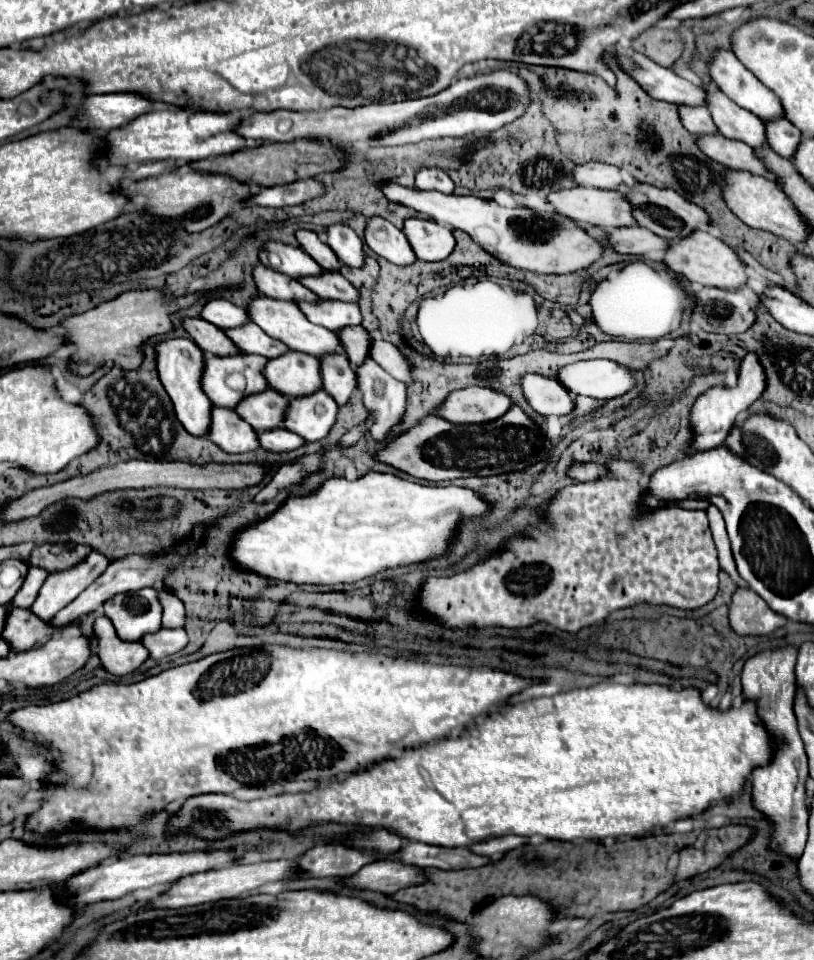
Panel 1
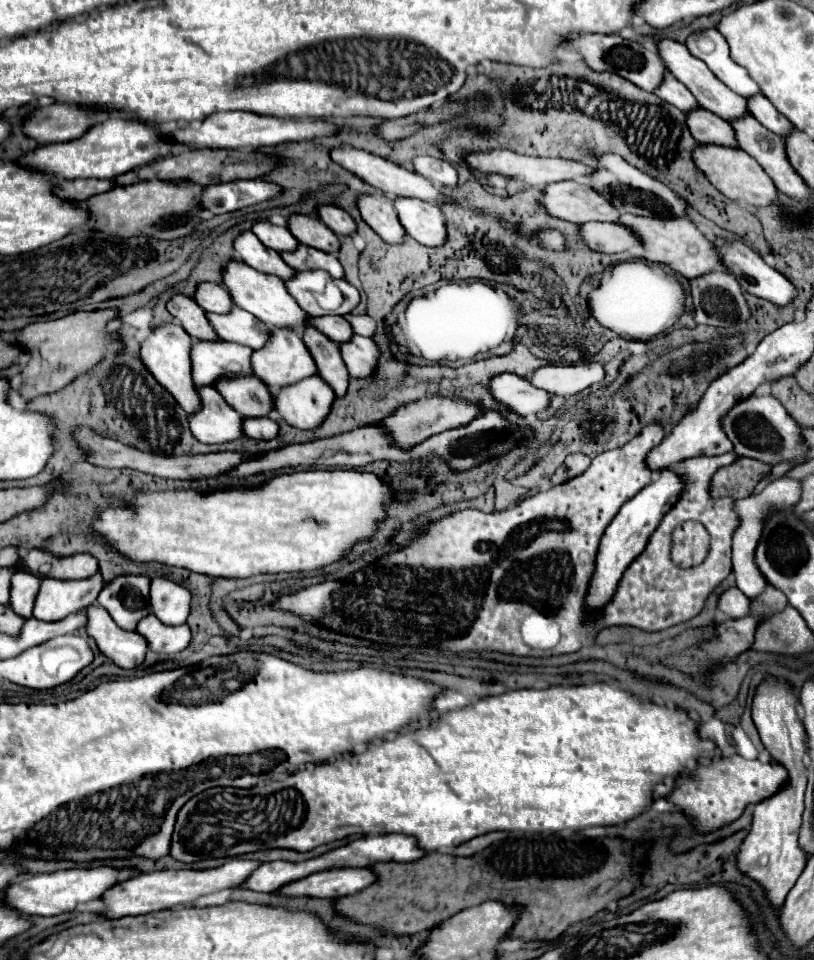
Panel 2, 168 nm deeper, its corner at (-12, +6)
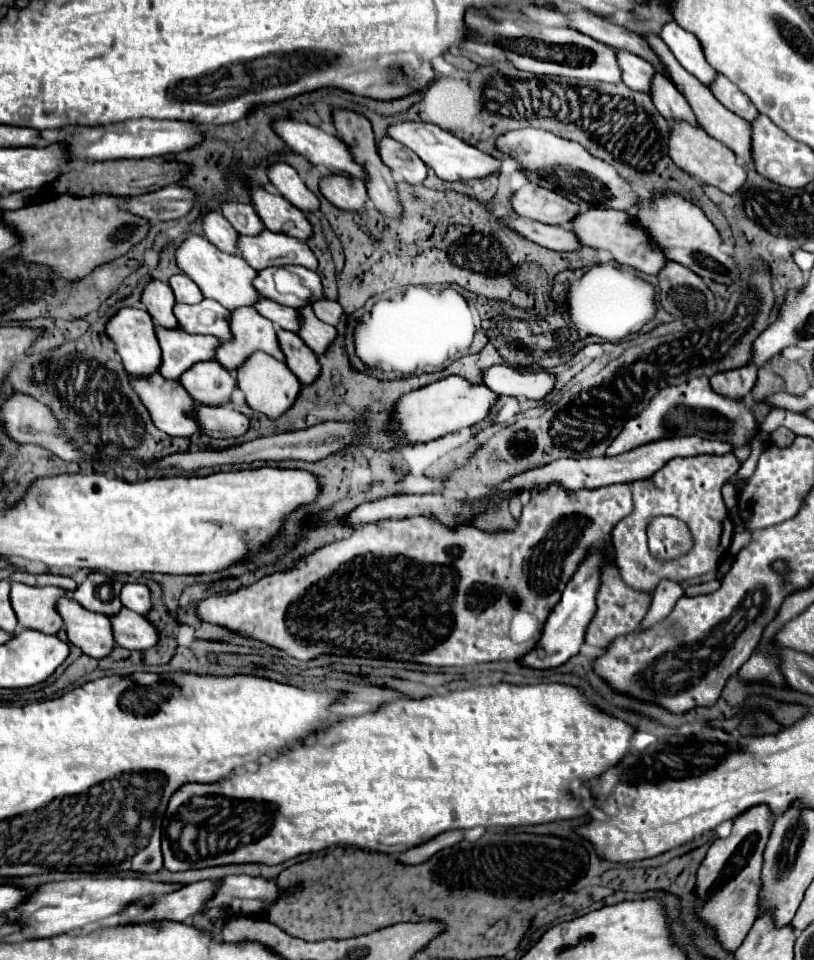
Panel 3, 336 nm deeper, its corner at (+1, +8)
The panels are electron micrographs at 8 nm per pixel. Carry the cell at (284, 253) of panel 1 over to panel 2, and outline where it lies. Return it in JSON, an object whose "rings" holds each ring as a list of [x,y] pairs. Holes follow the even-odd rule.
{"rings":[[[260,220],[252,226],[252,232],[260,238],[262,244],[276,252],[292,252],[298,246],[298,240],[290,234],[288,228],[274,226],[270,220]]]}

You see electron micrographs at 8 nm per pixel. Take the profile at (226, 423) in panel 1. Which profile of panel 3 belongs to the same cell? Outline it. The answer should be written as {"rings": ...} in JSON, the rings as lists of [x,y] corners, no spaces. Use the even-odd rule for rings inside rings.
{"rings":[[[153,374],[151,378],[133,378],[131,384],[133,384],[135,392],[139,394],[139,398],[143,398],[143,404],[147,406],[147,410],[151,410],[151,418],[153,418],[155,426],[159,426],[159,430],[167,432],[169,436],[183,436],[183,438],[201,434],[199,420],[191,416],[191,412],[197,408],[197,404],[191,398],[191,394],[187,394],[187,390],[181,386],[181,382],[167,380],[161,374]]]}

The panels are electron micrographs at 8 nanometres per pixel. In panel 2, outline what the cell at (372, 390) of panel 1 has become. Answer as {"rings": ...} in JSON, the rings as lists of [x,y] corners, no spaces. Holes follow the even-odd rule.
{"rings":[[[354,334],[348,344],[338,344],[342,360],[354,378],[366,378],[370,376],[378,366],[378,346],[364,336]]]}

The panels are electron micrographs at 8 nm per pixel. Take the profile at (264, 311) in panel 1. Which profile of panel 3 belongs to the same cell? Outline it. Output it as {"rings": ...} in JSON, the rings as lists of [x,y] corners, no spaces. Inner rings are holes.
{"rings":[[[191,234],[175,252],[175,258],[177,266],[181,266],[181,270],[195,280],[205,298],[217,300],[221,306],[225,306],[231,312],[243,306],[255,306],[261,300],[261,294],[253,286],[257,270],[253,270],[241,256],[231,256],[223,254],[221,250],[215,250],[215,246],[211,246],[211,242],[207,242],[207,238],[203,236]]]}

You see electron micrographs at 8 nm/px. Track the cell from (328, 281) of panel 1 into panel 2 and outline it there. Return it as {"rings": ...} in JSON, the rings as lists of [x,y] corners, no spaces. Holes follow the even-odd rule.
{"rings":[[[298,244],[296,252],[282,252],[280,258],[296,270],[314,270],[314,268],[322,268],[328,270],[332,278],[344,278],[344,268],[340,266],[336,254],[328,254],[304,244]]]}

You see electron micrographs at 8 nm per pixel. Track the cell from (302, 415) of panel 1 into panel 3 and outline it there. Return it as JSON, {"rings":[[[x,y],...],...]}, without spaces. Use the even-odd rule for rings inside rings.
{"rings":[[[255,352],[239,370],[237,370],[237,386],[243,390],[245,398],[247,398],[247,404],[269,416],[269,418],[279,418],[283,416],[297,400],[299,392],[301,392],[301,382],[299,378],[295,378],[295,374],[279,360],[263,354],[263,352]]]}

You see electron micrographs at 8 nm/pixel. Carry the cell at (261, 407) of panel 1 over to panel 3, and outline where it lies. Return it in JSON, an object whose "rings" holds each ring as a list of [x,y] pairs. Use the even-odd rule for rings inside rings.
{"rings":[[[217,360],[197,362],[191,366],[179,382],[203,406],[223,406],[231,402],[231,394],[237,386],[235,376],[225,370]]]}

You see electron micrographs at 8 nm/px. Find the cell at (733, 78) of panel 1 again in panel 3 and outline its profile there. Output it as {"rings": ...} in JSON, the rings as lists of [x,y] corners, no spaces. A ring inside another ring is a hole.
{"rings":[[[669,22],[663,26],[661,38],[685,70],[689,70],[693,76],[697,76],[705,86],[711,86],[715,82],[717,70],[709,66],[709,62],[703,54],[703,46],[695,34],[683,30],[677,22]]]}

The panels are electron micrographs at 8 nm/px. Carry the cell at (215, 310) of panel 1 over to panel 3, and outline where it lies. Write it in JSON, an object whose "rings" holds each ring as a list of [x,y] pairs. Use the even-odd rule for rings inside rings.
{"rings":[[[177,274],[169,278],[169,284],[175,292],[175,300],[183,302],[183,304],[197,304],[203,300],[203,294],[199,290],[199,286],[185,274]]]}

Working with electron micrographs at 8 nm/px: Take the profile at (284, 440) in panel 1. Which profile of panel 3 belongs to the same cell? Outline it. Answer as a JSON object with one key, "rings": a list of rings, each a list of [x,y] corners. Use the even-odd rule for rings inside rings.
{"rings":[[[199,406],[193,414],[211,438],[239,438],[249,430],[249,418],[231,406]]]}

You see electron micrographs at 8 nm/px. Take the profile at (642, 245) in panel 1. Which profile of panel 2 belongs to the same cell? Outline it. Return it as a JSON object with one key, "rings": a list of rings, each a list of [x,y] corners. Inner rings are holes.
{"rings":[[[586,222],[580,226],[580,236],[582,242],[594,252],[634,252],[634,256],[642,254],[640,240],[628,232],[628,228],[616,222]]]}

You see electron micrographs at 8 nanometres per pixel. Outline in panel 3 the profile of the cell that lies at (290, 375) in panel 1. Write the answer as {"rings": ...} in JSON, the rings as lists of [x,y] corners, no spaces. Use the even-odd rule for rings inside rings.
{"rings":[[[235,310],[231,314],[231,332],[233,340],[223,342],[217,350],[217,360],[227,370],[235,372],[253,352],[265,352],[275,360],[285,362],[275,324],[257,310]]]}

